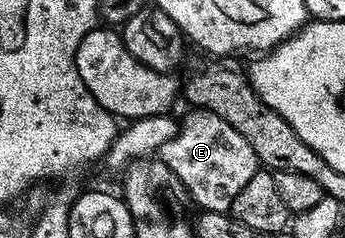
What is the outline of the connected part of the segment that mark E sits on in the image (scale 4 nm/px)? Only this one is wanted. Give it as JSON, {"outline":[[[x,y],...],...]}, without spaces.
{"outline":[[[188,109],[177,133],[157,152],[160,162],[169,167],[183,186],[186,197],[199,205],[200,211],[212,210],[222,214],[230,211],[233,200],[249,180],[261,169],[257,152],[249,148],[249,140],[221,116],[208,110]]]}

